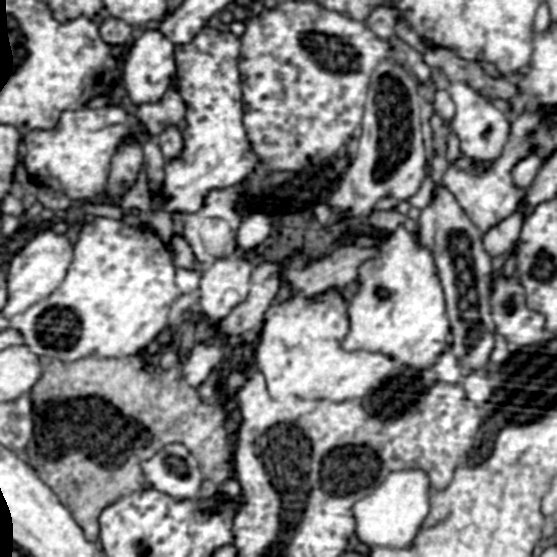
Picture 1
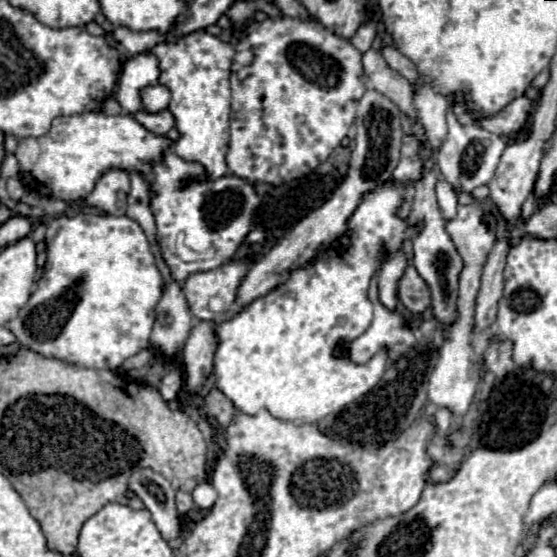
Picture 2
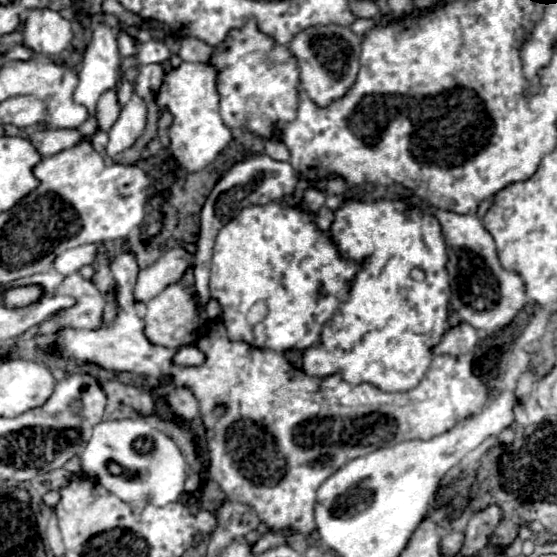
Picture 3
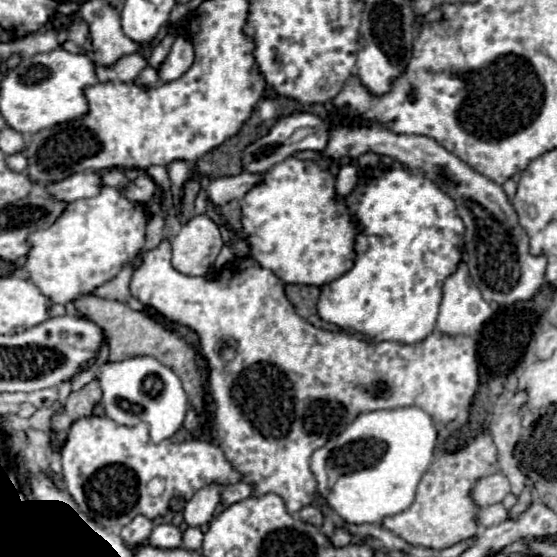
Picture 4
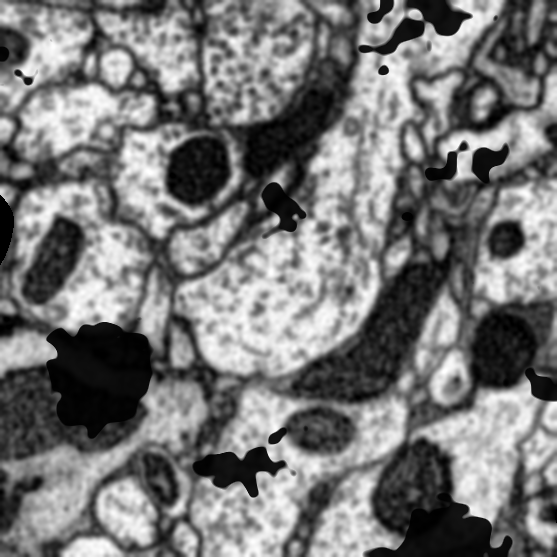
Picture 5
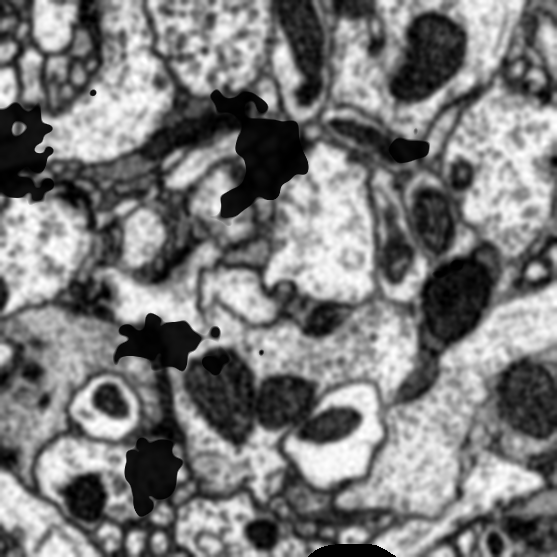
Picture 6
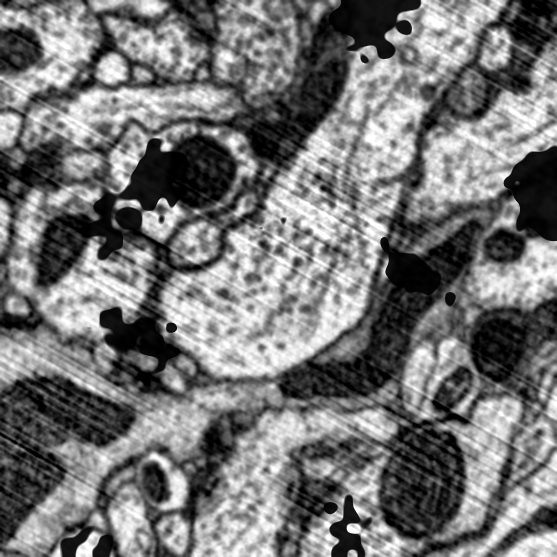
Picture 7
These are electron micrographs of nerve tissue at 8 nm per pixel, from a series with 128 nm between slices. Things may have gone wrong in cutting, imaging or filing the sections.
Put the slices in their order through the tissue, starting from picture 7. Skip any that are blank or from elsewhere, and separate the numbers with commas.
7, 5, 2, 1, 6, 4, 3

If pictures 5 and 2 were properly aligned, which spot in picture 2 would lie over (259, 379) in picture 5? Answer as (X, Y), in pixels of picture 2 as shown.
(268, 425)

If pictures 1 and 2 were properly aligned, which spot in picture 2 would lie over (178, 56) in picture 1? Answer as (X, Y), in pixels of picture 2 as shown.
(169, 66)

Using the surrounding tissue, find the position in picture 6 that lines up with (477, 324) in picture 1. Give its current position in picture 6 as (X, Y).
(402, 244)

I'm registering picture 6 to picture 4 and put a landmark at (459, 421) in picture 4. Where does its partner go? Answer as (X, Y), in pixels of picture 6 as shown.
(416, 386)

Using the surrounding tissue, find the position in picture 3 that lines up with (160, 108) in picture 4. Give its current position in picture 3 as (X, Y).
(121, 176)

